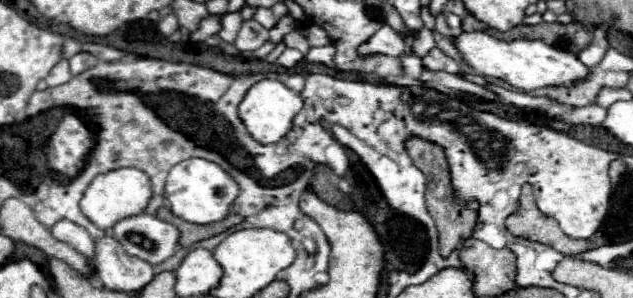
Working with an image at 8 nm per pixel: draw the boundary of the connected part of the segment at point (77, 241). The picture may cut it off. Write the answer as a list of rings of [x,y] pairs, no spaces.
[[[59,220],[53,228],[49,228],[51,234],[61,240],[61,242],[67,242],[71,244],[77,252],[81,252],[83,256],[87,258],[93,258],[93,255],[97,254],[97,240],[91,238],[87,234],[85,228],[81,228],[79,224],[73,224],[69,220]]]

